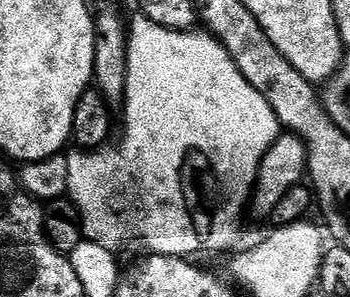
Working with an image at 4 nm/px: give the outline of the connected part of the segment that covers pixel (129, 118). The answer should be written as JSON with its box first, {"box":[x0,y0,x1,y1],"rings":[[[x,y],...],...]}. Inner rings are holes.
{"box":[66,17,280,257],"rings":[[[141,17],[129,20],[126,41],[128,73],[126,74],[126,98],[124,100],[126,112],[122,115],[122,136],[119,137],[115,147],[103,145],[97,149],[74,149],[74,152],[66,155],[68,198],[78,210],[82,234],[89,242],[104,245],[104,249],[118,253],[121,252],[120,249],[125,243],[139,239],[147,247],[145,250],[155,255],[194,257],[197,251],[202,251],[209,245],[213,235],[218,235],[221,231],[236,226],[242,211],[244,215],[247,210],[252,188],[258,179],[262,158],[266,156],[272,144],[278,140],[280,124],[276,113],[272,113],[272,105],[268,105],[268,101],[264,101],[264,97],[260,97],[260,93],[256,93],[256,89],[252,89],[252,85],[248,85],[244,73],[240,73],[240,69],[236,69],[236,61],[232,61],[228,49],[224,49],[224,45],[218,42],[213,35],[199,31],[198,29],[189,31],[164,29]]]}

